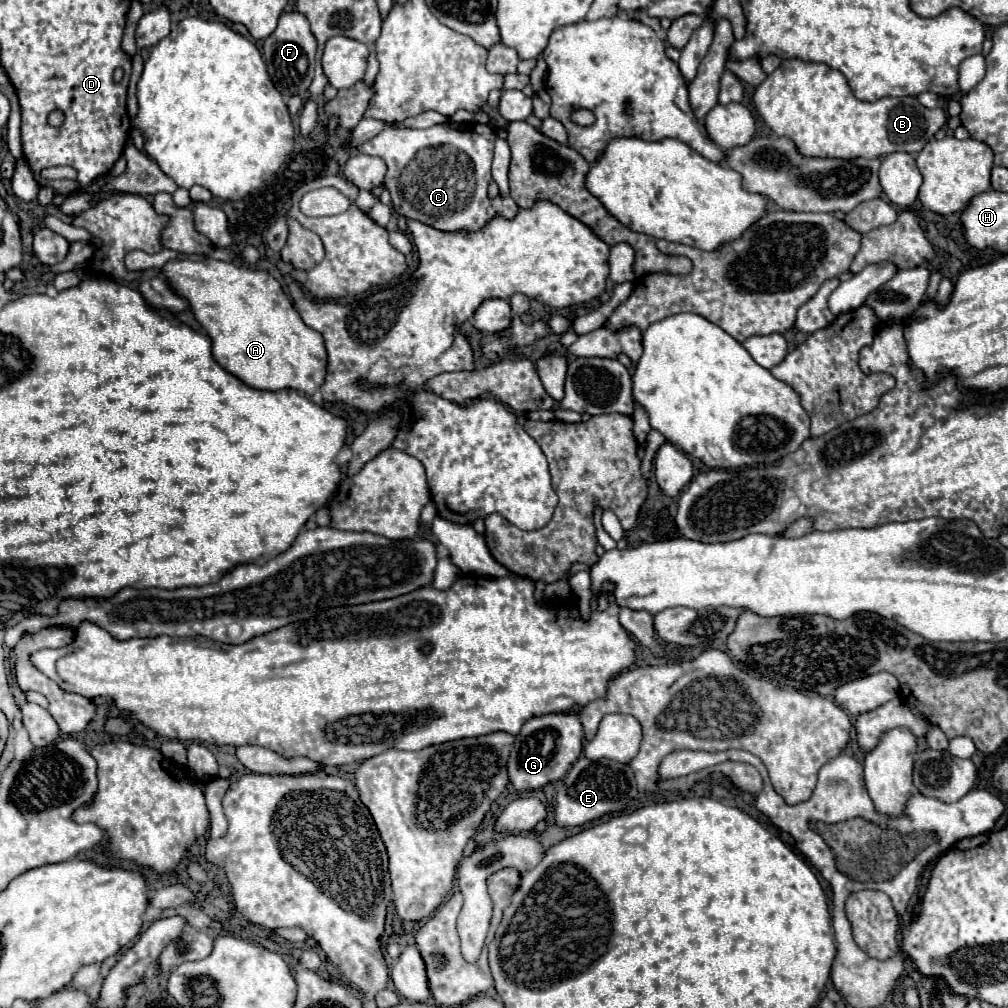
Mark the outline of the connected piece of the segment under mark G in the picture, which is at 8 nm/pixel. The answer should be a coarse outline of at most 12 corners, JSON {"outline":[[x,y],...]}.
{"outline":[[580,705],[528,719],[508,759],[516,791],[542,789],[582,755]]}

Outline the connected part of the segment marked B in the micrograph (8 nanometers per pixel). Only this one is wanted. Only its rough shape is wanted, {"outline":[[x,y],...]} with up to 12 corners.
{"outline":[[786,59],[754,93],[800,155],[918,153],[946,123],[916,97],[858,101]]}

